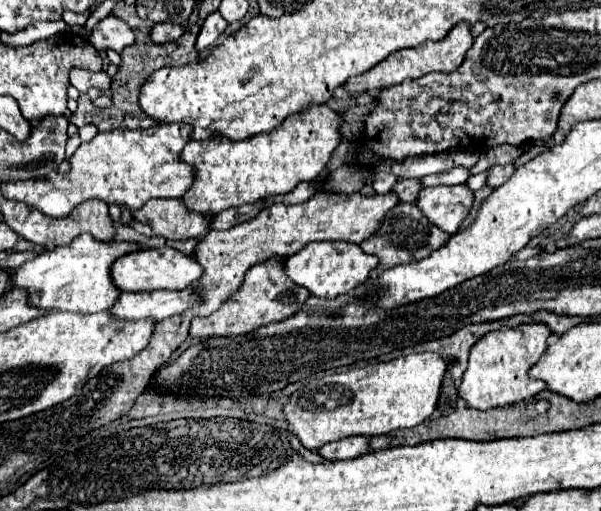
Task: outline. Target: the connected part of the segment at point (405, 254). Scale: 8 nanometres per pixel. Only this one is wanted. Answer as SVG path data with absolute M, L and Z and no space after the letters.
M396 205L382 221L382 225L378 227L378 231L374 235L370 235L368 239L364 239L360 243L360 249L368 255L376 255L380 259L380 265L370 273L370 277L378 277L386 267L394 267L400 263L412 263L418 259L424 259L426 255L430 255L430 251L442 247L442 243L446 243L446 233L440 231L438 227L434 227L420 211L416 205Z

